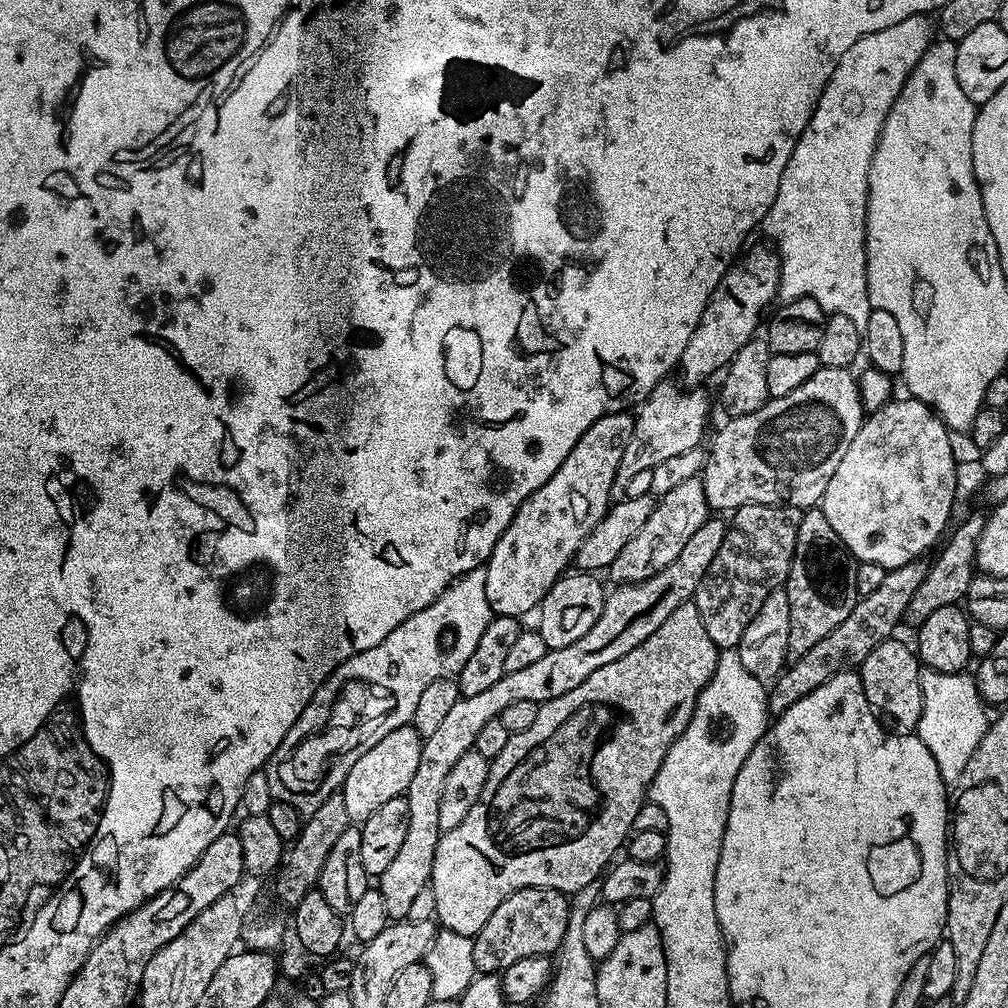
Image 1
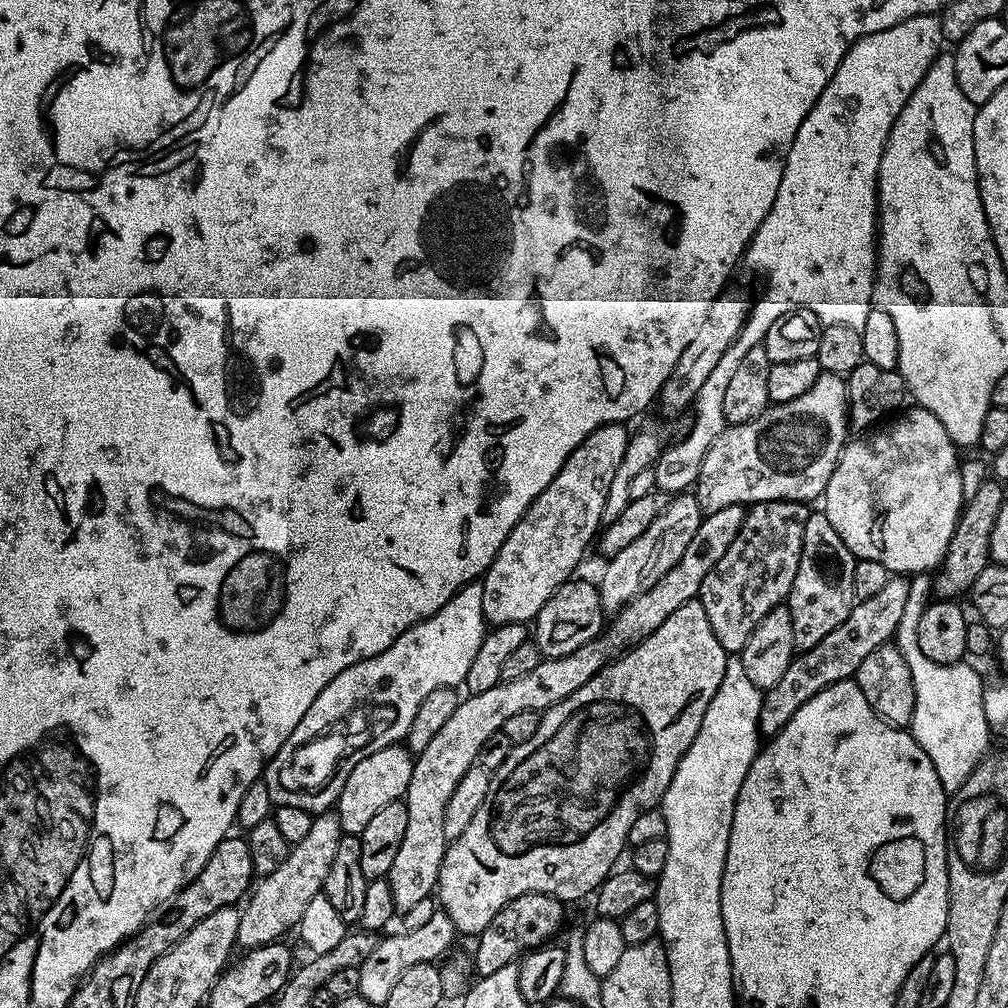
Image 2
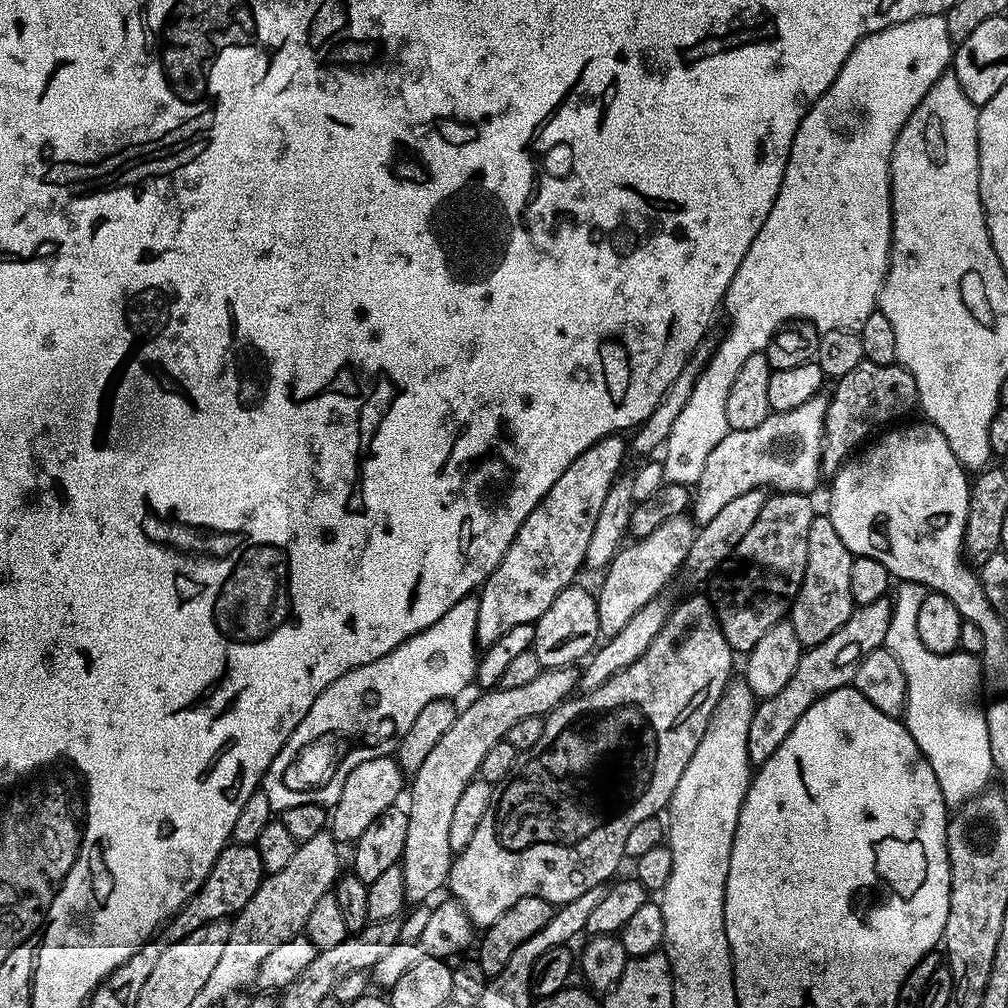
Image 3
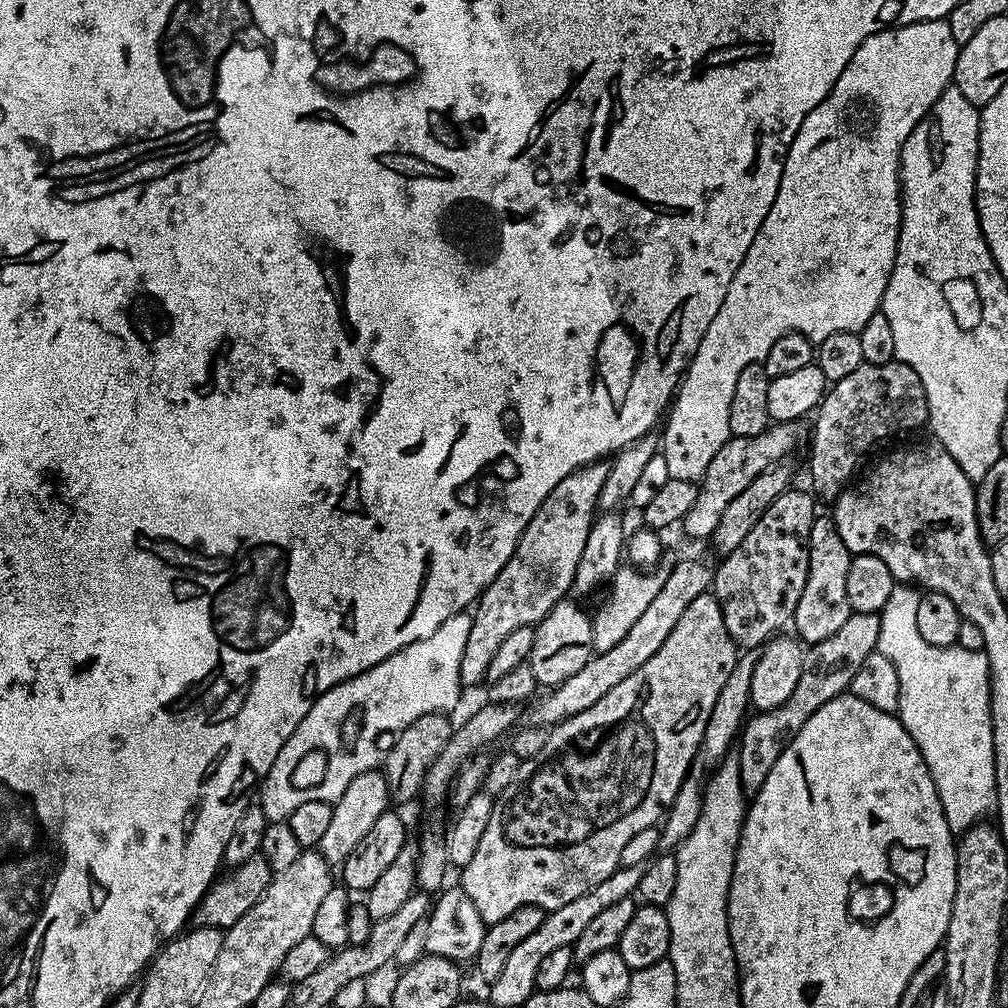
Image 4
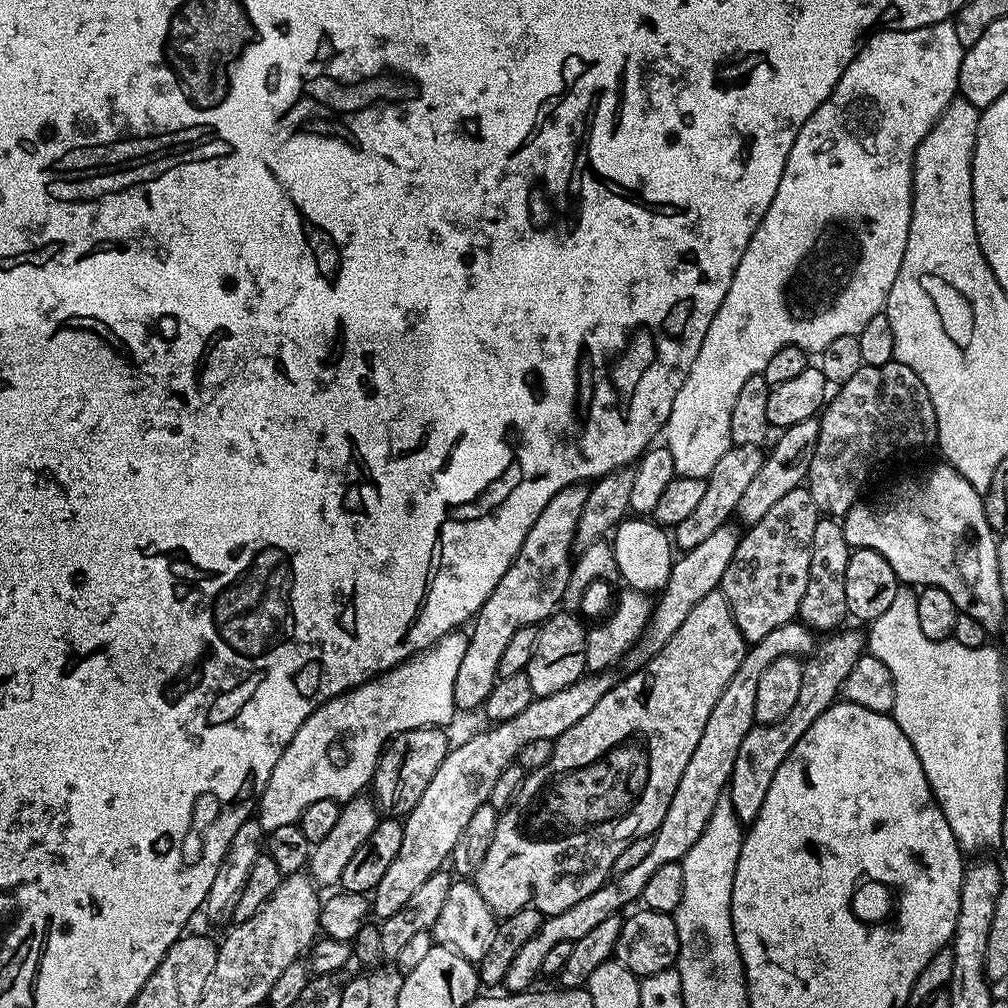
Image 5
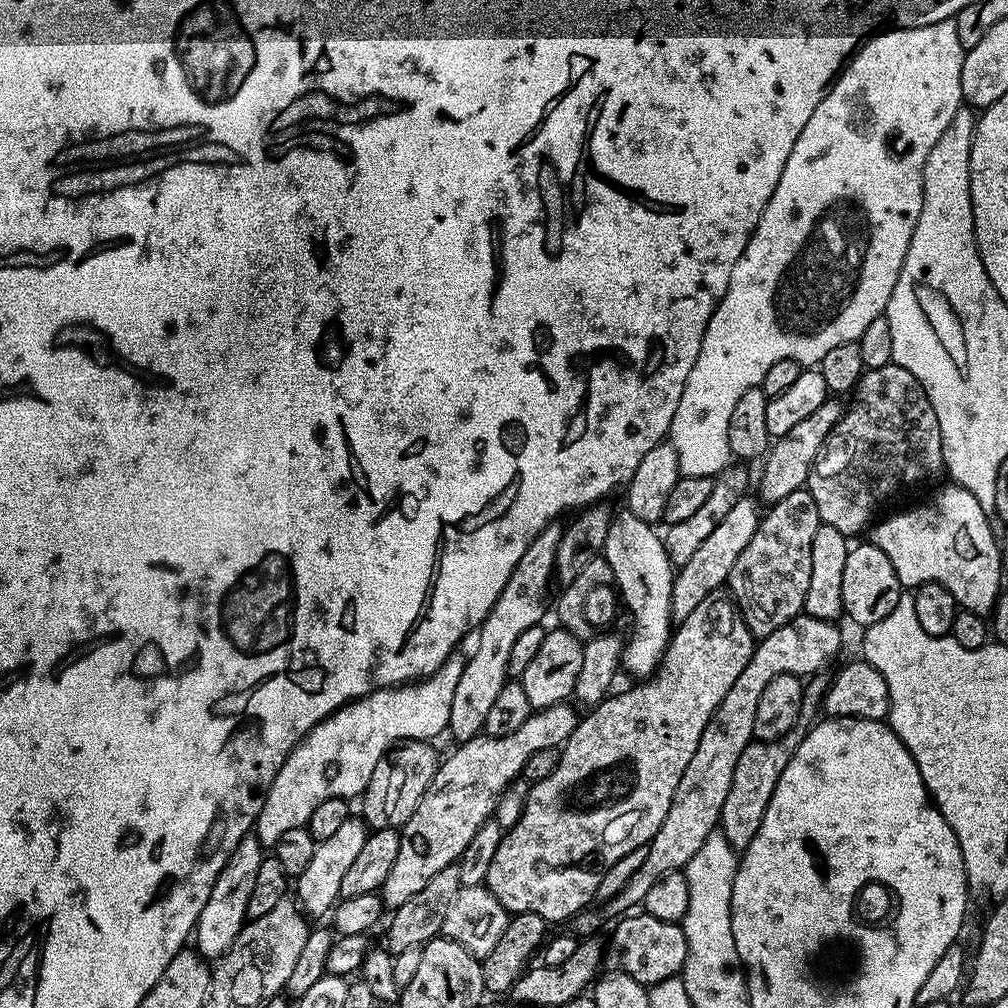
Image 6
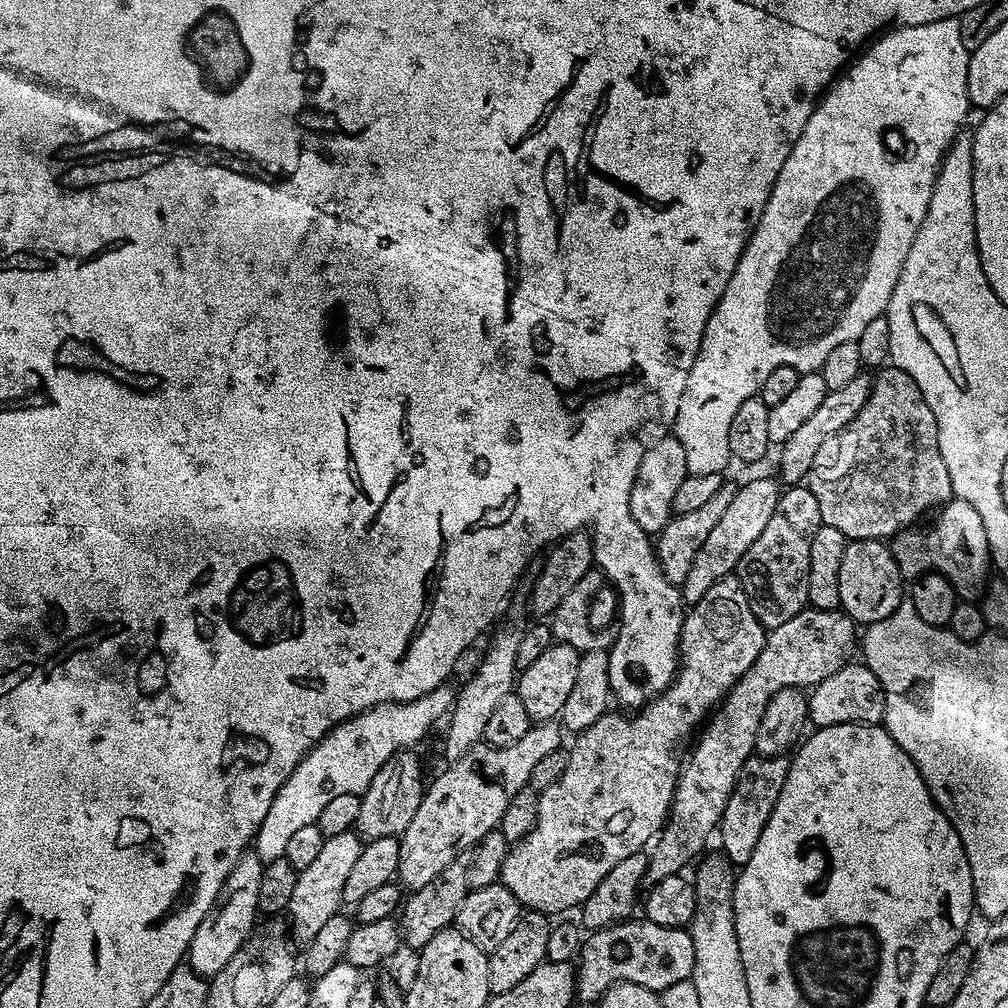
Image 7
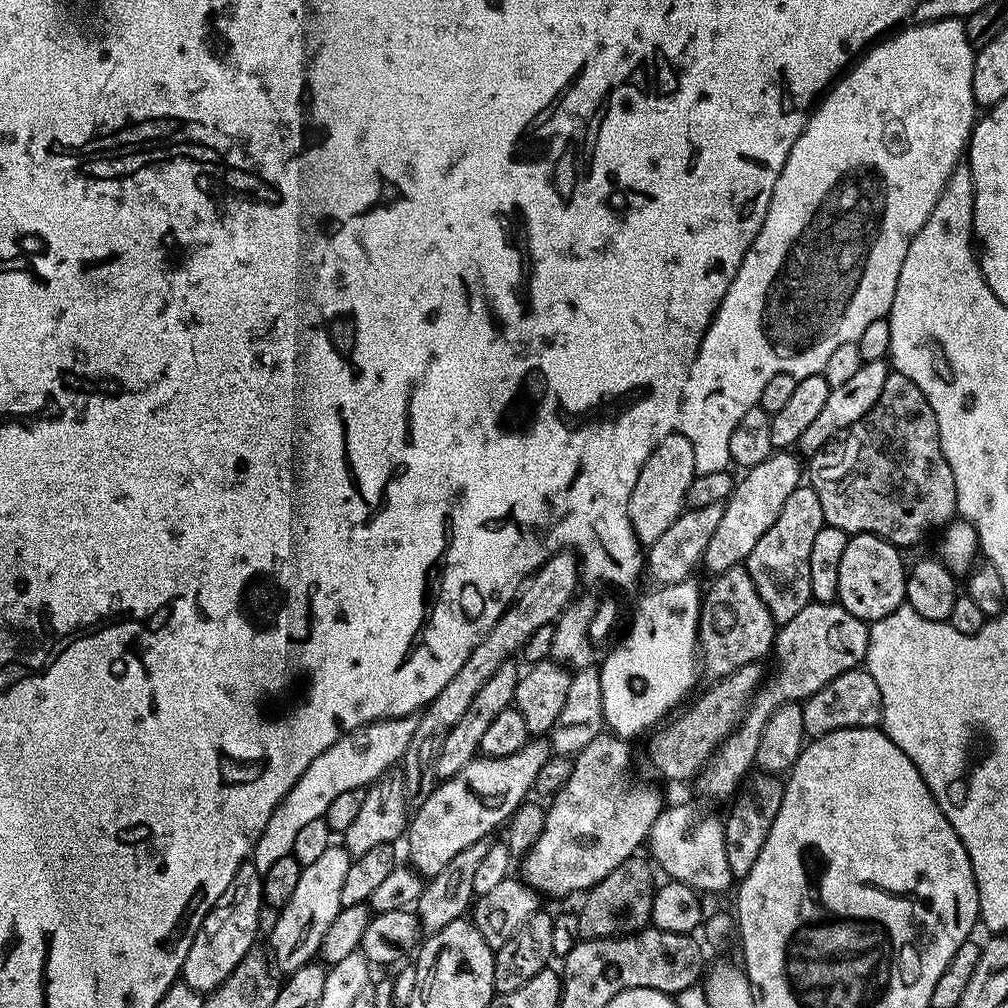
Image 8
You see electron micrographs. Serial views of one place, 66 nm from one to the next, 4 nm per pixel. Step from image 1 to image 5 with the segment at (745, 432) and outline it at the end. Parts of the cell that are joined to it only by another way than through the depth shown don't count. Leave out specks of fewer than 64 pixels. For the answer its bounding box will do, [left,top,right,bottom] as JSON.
[674,445,765,553]

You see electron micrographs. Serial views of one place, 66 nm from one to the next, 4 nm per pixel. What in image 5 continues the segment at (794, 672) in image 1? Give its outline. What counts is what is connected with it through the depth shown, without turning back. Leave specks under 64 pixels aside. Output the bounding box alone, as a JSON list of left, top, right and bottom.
[726,628,866,825]

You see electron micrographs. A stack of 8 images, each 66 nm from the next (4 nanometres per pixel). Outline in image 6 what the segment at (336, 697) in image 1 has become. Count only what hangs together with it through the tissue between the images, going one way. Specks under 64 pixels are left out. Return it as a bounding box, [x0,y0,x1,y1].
[254,654,465,846]

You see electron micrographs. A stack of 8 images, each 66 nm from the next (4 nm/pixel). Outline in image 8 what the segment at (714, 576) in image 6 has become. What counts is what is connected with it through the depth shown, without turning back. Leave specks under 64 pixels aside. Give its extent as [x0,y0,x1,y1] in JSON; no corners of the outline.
[703,450,802,574]

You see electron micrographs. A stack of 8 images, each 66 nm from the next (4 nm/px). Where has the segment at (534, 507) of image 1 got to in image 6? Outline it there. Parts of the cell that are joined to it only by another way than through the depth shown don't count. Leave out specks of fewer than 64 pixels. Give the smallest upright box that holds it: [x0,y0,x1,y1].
[447,522,563,742]

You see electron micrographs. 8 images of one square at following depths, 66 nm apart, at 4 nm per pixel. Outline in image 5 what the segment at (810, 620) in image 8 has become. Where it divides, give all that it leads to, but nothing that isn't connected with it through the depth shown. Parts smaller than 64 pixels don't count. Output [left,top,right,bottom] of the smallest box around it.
[502,623,818,993]

